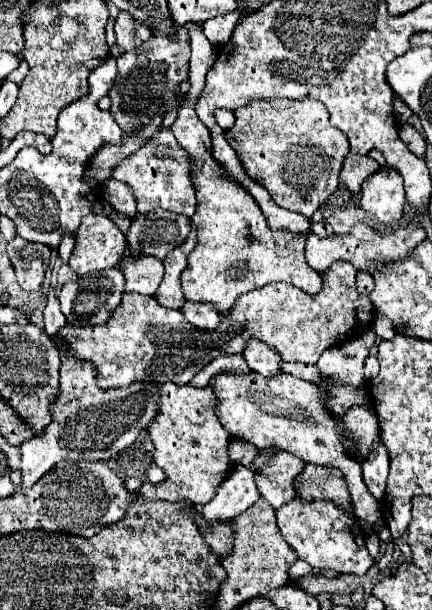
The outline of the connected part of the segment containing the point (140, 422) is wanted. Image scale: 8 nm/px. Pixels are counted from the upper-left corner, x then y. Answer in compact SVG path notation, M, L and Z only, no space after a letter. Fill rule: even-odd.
M61 351L59 395L51 403L51 423L43 435L33 437L21 447L21 485L17 491L31 489L55 463L67 461L109 461L127 449L155 417L159 385L133 383L131 387L99 391L95 387L95 367Z

